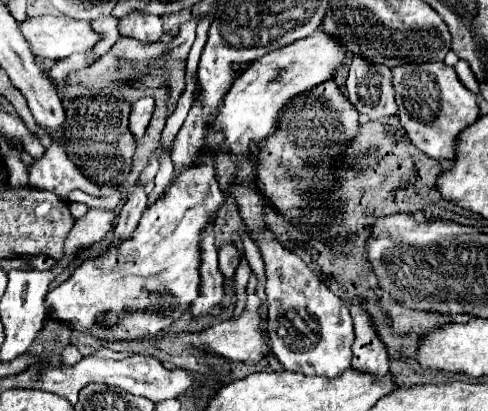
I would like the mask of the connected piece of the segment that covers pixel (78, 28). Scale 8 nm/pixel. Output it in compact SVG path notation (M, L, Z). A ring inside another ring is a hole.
M40 16L20 24L24 38L30 42L38 58L62 60L70 54L90 50L98 40L98 32L90 22L78 22L66 16Z

